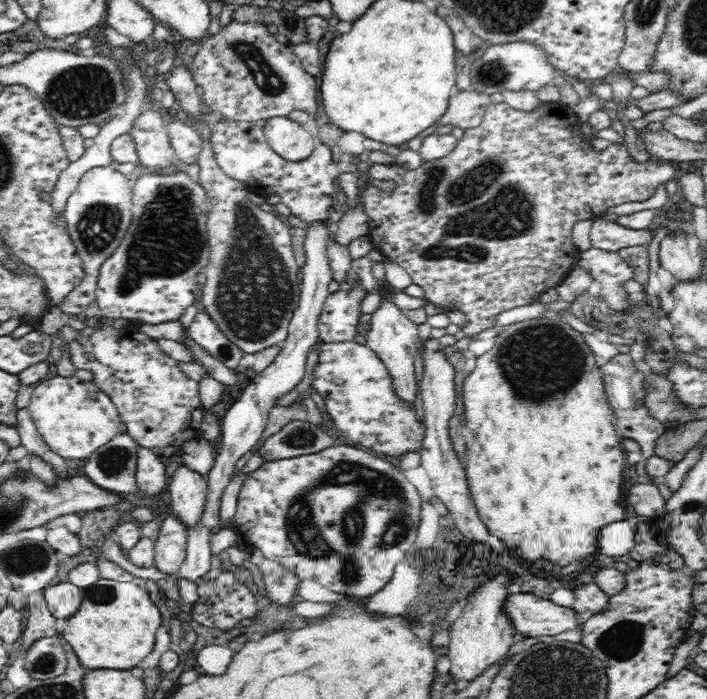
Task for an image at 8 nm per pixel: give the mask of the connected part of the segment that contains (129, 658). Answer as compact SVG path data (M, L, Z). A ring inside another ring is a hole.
M100 577L93 585L80 589L82 602L78 610L70 615L64 623L63 637L72 645L80 664L84 668L94 669L120 669L129 670L142 662L150 652L155 643L156 630L161 625L160 607L150 599L150 590L144 590L142 586L133 581L112 580Z

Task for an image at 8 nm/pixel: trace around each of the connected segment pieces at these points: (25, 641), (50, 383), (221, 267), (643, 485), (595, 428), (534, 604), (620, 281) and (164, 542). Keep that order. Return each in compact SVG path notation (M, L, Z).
M43 589L26 595L26 609L24 614L27 617L26 629L21 636L21 648L26 650L28 645L38 638L54 636L58 634L54 627L56 617L48 608Z
M50 376L35 384L27 410L49 449L67 460L87 459L118 435L121 424L120 413L112 399L94 381L84 381L75 376Z
M208 123L195 126L204 139L198 158L199 183L206 191L211 205L207 214L209 262L203 269L206 274L206 281L202 286L204 310L216 322L220 331L244 353L254 354L268 347L280 346L288 339L290 320L298 308L301 293L301 268L295 260L290 230L276 216L263 212L258 205L250 202L247 198L250 187L228 176L218 166L209 145Z
M640 480L629 489L627 504L632 506L639 519L664 517L666 502L660 495L658 485Z
M545 314L537 318L522 320L506 325L494 340L494 346L476 359L475 366L468 370L463 380L464 420L463 440L467 446L467 463L465 474L469 484L475 507L480 518L493 535L502 539L509 548L516 548L517 553L525 560L534 562L536 558L545 557L559 562L561 566L570 564L573 560L580 560L586 564L592 559L599 548L599 532L603 526L626 519L622 506L622 470L624 470L624 450L620 448L620 436L616 432L616 415L606 396L602 371L596 362L596 355L592 352L585 336L561 317L546 317Z
M530 590L512 593L506 602L506 613L516 632L528 637L556 636L568 630L578 630L578 612L562 606Z
M588 246L582 249L578 264L584 266L587 272L592 272L594 280L603 284L603 291L597 302L616 310L631 308L633 300L628 298L629 293L625 291L623 284L634 278L633 271L618 252Z
M165 515L159 530L159 539L154 542L154 564L162 572L178 572L186 558L189 530L178 515Z

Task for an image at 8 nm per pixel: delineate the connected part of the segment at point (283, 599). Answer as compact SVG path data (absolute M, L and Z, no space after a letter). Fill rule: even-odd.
M256 547L250 550L249 559L262 573L265 590L271 601L278 606L290 606L301 581L296 574L279 562L268 560Z

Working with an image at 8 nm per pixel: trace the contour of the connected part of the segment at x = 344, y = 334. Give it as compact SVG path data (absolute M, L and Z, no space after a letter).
M356 281L349 290L329 292L318 315L318 335L324 343L355 342L362 313L362 300L373 291Z

